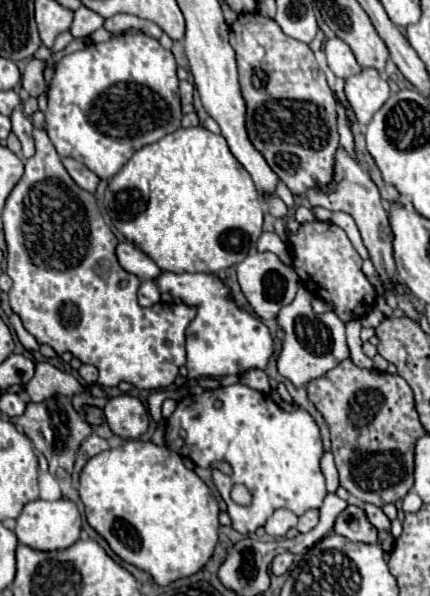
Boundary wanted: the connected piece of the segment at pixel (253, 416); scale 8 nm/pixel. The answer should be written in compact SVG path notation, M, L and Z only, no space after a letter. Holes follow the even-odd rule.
M243 383L205 391L203 399L199 395L191 395L191 393L189 393L189 397L179 399L177 409L167 419L165 445L171 451L179 453L181 457L189 457L197 467L211 467L213 461L227 461L233 467L233 475L229 475L229 477L223 475L221 471L213 471L213 483L215 483L219 495L227 503L227 513L233 521L233 529L237 529L243 535L255 533L255 529L265 525L265 521L279 507L291 509L295 515L303 515L307 509L319 509L323 503L323 497L327 493L325 479L319 469L323 443L321 443L319 427L313 421L313 417L301 407L287 413L267 393L249 389ZM217 401L221 401L221 407L215 405ZM235 483L247 485L247 489L253 493L253 503L249 507L241 507L241 505L233 503L233 499L229 497L229 491Z

